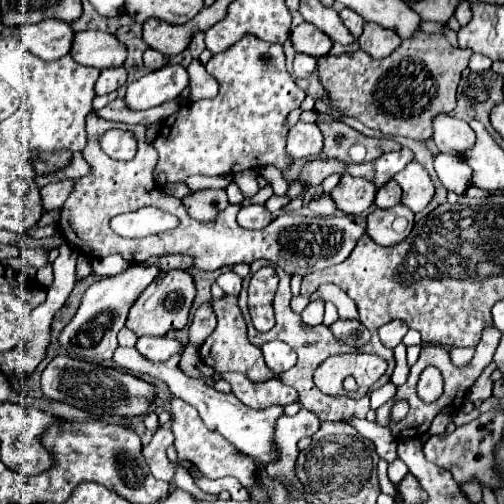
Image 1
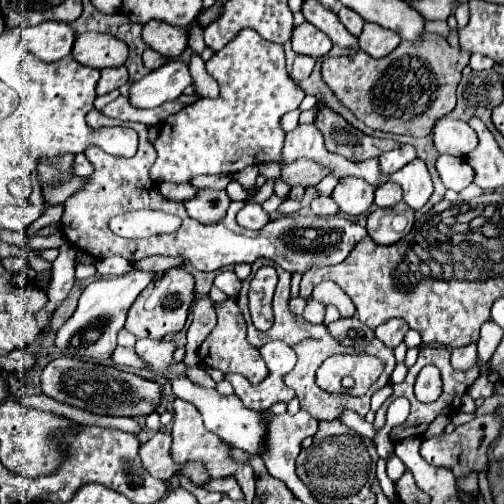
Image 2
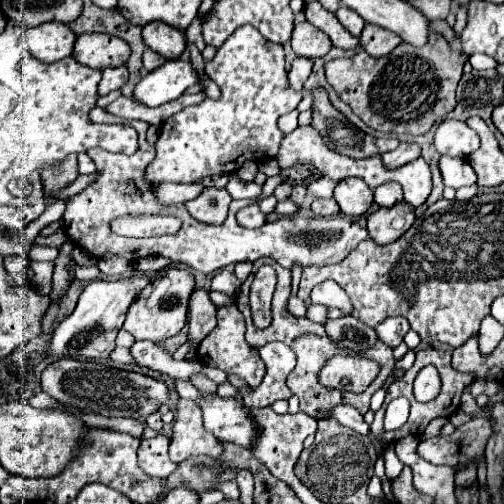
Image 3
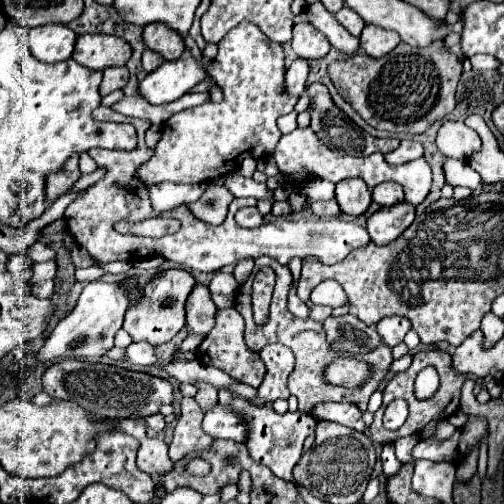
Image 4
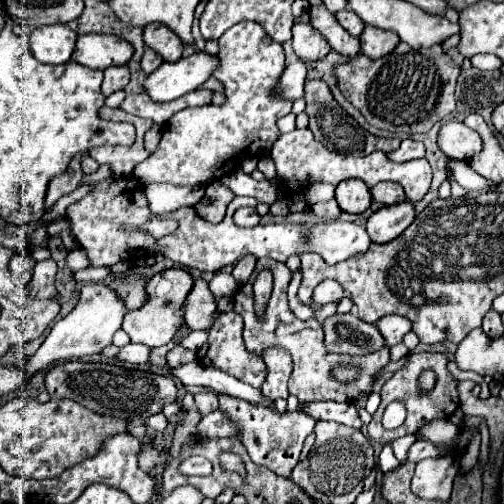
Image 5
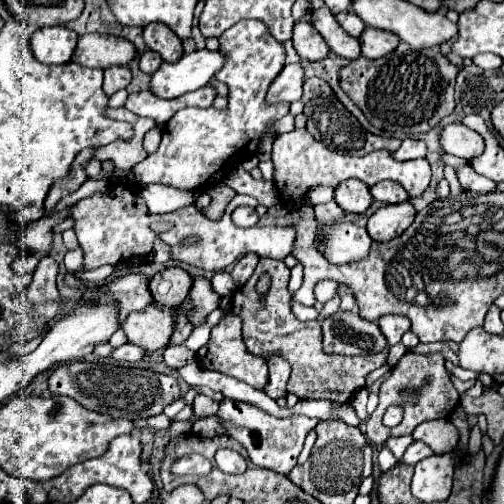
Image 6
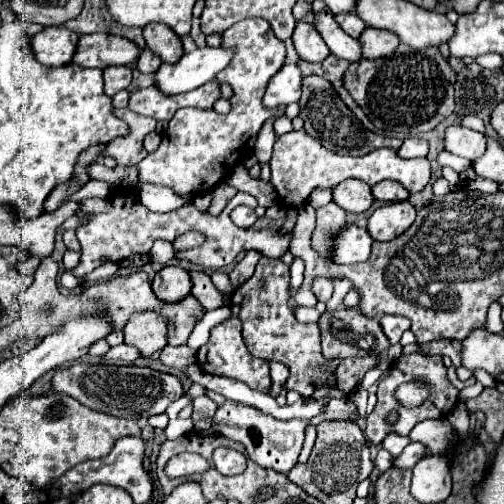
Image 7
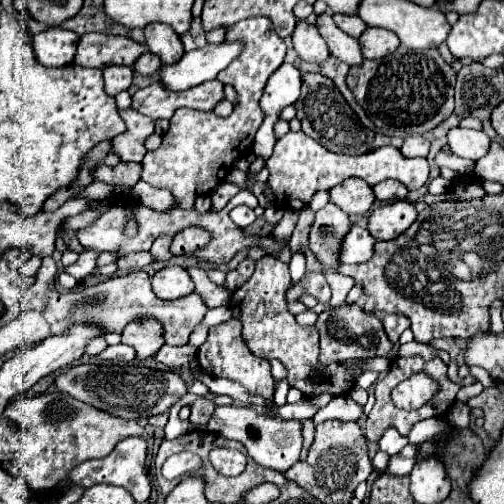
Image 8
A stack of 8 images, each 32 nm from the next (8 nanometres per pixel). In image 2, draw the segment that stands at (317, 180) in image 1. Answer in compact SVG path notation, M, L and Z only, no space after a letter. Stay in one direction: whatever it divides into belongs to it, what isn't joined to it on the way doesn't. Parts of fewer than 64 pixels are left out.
M300 158L300 160L294 160L290 164L286 164L282 168L282 180L290 186L316 186L324 176L330 174L330 168L316 162L316 160L308 160L308 158Z

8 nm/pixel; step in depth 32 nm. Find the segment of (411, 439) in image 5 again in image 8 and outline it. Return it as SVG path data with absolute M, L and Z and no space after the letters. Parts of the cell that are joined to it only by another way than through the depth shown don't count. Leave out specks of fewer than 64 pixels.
M388 428L388 430L384 432L384 436L380 438L380 442L378 442L380 450L388 452L390 456L398 454L406 444L408 444L408 438L400 436L394 428Z

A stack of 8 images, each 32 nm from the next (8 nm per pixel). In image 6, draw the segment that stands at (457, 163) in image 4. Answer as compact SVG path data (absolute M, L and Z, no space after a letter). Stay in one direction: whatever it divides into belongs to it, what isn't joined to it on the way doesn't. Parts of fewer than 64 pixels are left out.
M470 164L460 166L456 170L456 176L458 176L458 182L462 184L464 190L470 190L470 192L488 192L488 190L492 192L492 190L496 190L496 182L476 174Z

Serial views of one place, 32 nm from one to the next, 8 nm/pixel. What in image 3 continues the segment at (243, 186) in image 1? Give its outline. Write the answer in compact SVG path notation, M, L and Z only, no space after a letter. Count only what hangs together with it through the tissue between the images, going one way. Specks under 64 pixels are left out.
M247 161L244 166L238 170L237 175L243 182L253 182L258 172L257 162Z

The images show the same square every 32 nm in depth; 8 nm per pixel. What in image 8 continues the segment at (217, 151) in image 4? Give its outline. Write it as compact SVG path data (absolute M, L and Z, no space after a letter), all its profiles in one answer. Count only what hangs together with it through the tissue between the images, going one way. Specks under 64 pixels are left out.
M264 16L236 22L234 26L228 28L226 40L228 42L242 42L244 44L242 52L232 60L232 64L228 64L228 68L224 68L224 72L220 72L217 76L217 79L223 84L232 84L236 88L238 104L234 106L232 114L226 116L226 118L220 118L214 112L200 112L200 110L192 110L192 108L176 110L176 114L170 118L168 132L162 136L160 148L154 150L154 152L148 152L144 156L144 160L142 160L142 176L140 178L144 182L156 186L156 188L170 190L174 194L174 198L178 200L178 208L192 208L194 200L198 196L210 194L224 180L224 176L232 168L234 160L244 150L250 150L250 142L252 142L256 130L260 128L260 124L264 120L264 112L260 108L260 96L264 92L264 86L266 86L268 78L280 68L280 64L284 62L284 56L286 56L284 40L280 40L280 36L276 36L276 32L272 32L272 22L264 20Z

